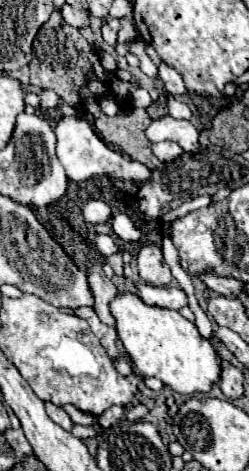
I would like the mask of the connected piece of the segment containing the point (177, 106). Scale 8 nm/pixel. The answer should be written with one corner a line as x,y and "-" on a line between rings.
168,96
168,110
172,118
185,120
192,118
192,110
188,108
188,104
182,100
176,100
174,96

